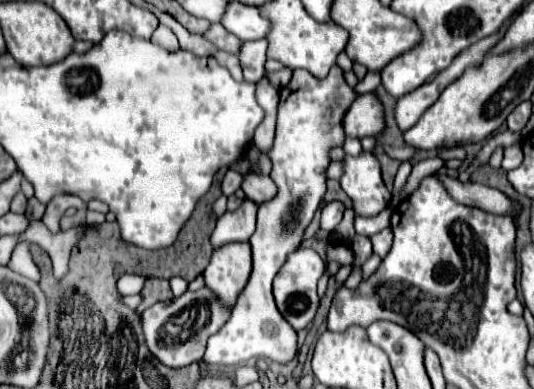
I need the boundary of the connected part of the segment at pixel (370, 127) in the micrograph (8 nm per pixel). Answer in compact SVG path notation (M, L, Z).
M369 92L359 96L353 106L347 110L345 120L345 134L351 138L377 138L385 130L385 108L377 94Z

